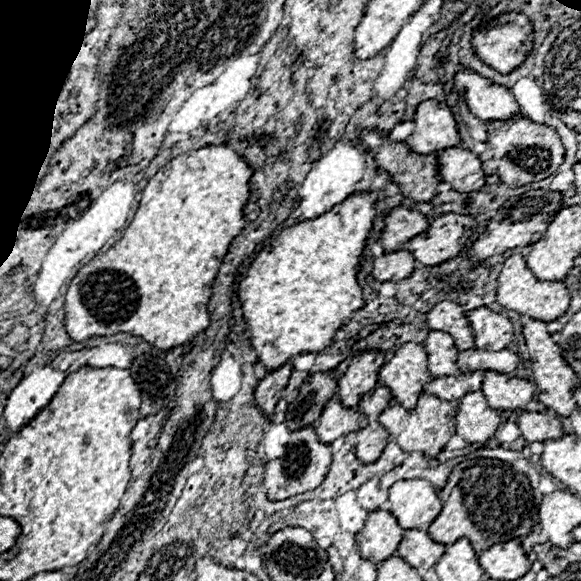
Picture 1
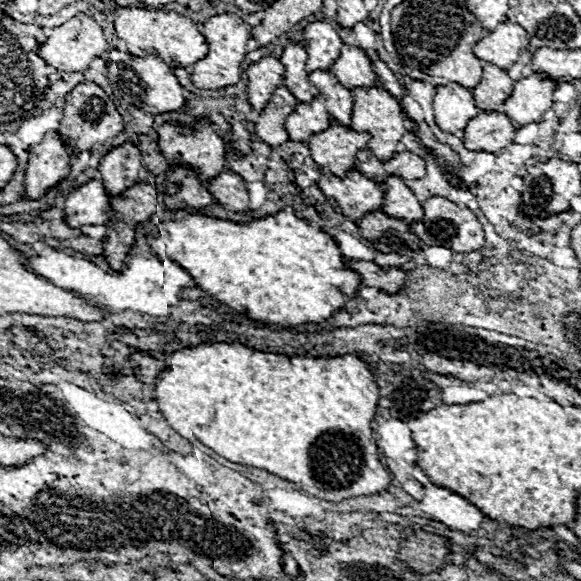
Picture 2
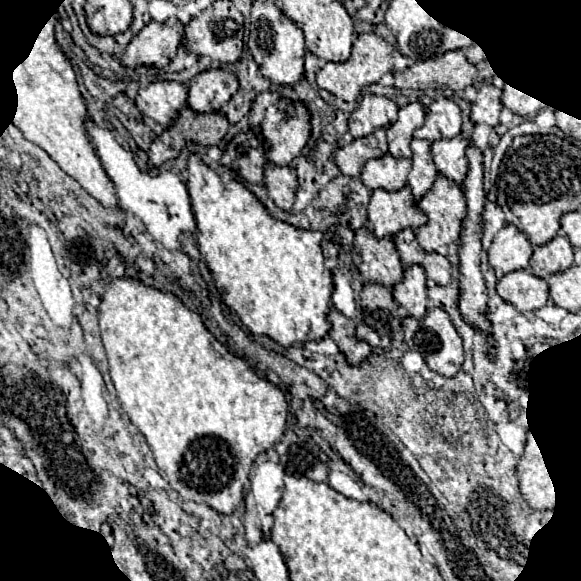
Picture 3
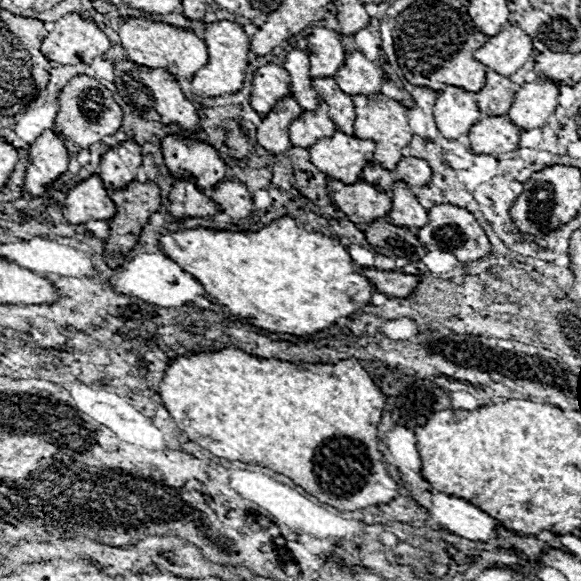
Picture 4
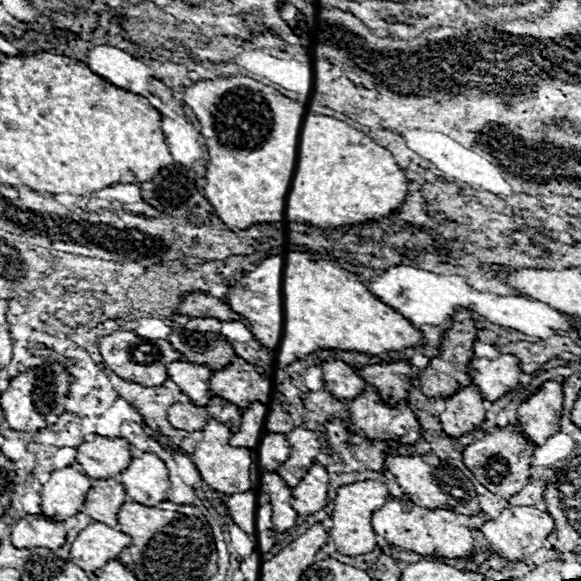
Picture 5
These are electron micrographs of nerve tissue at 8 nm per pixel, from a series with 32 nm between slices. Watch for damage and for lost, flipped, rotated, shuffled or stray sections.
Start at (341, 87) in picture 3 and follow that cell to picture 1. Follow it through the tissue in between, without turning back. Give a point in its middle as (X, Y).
(545, 302)

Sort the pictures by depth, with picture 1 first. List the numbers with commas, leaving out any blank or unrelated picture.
1, 4, 5, 2, 3

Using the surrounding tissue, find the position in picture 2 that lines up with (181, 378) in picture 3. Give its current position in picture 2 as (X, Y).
(262, 405)

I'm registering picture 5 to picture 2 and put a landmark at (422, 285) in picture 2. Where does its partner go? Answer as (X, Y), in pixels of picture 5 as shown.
(167, 300)

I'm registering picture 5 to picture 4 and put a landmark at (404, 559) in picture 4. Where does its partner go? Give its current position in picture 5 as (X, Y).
(169, 23)

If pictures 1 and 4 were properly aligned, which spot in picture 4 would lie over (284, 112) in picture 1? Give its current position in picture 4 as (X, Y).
(116, 347)

